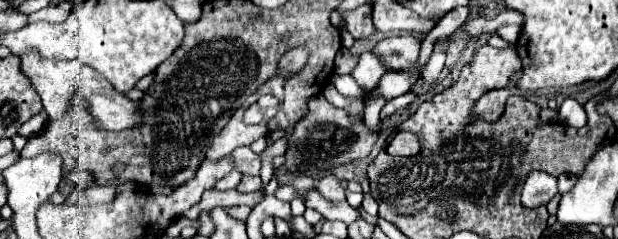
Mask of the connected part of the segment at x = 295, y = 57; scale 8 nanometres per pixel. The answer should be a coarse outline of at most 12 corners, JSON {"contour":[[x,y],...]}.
{"contour":[[295,48],[281,58],[279,70],[299,72],[309,52]]}

